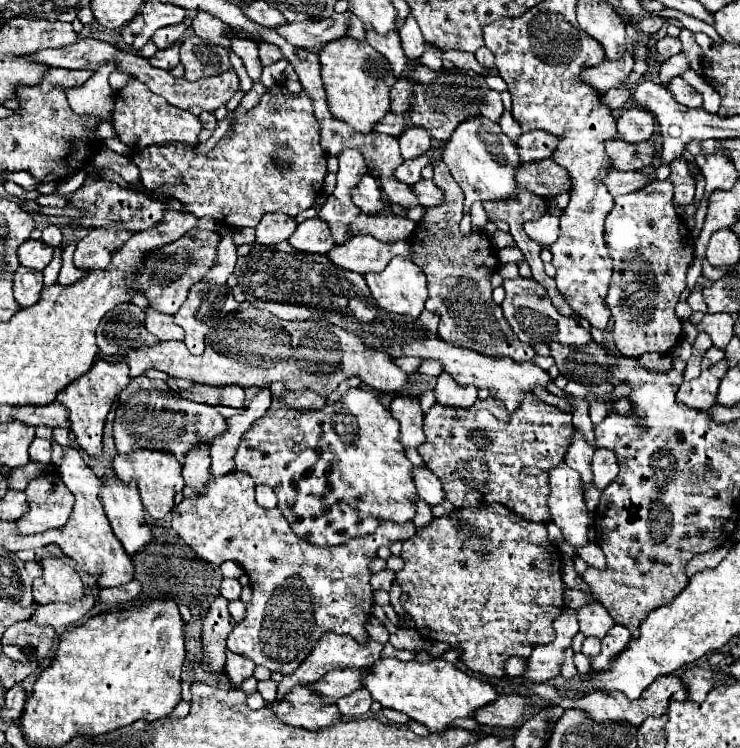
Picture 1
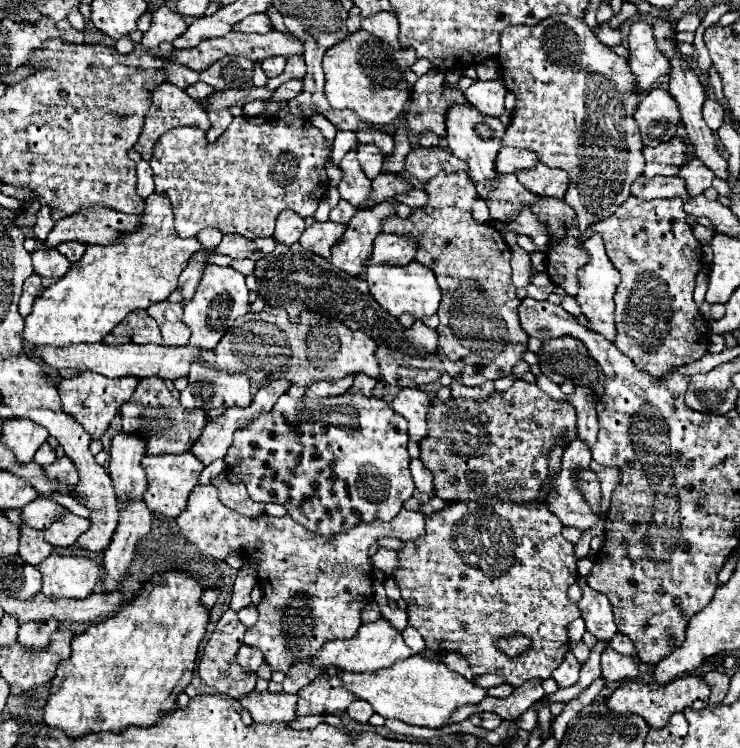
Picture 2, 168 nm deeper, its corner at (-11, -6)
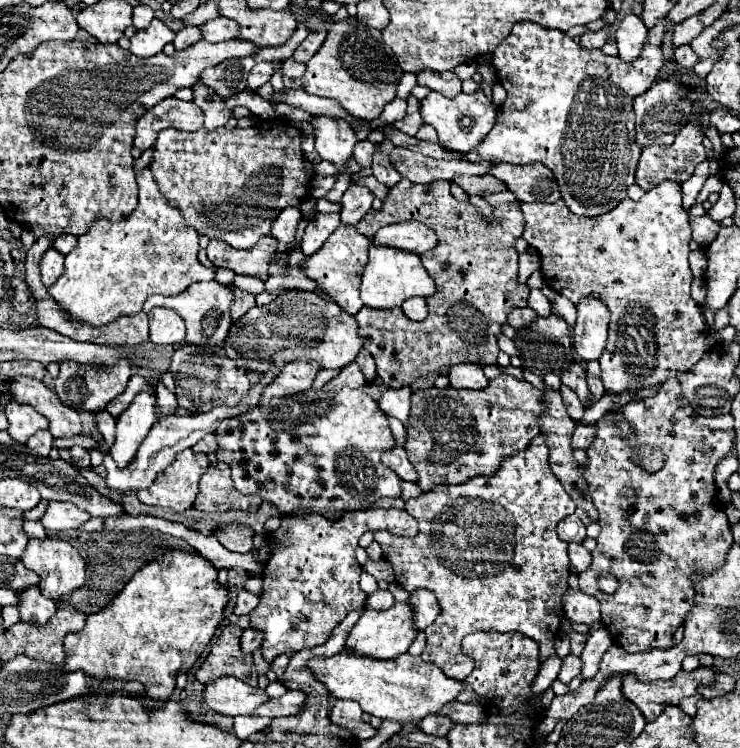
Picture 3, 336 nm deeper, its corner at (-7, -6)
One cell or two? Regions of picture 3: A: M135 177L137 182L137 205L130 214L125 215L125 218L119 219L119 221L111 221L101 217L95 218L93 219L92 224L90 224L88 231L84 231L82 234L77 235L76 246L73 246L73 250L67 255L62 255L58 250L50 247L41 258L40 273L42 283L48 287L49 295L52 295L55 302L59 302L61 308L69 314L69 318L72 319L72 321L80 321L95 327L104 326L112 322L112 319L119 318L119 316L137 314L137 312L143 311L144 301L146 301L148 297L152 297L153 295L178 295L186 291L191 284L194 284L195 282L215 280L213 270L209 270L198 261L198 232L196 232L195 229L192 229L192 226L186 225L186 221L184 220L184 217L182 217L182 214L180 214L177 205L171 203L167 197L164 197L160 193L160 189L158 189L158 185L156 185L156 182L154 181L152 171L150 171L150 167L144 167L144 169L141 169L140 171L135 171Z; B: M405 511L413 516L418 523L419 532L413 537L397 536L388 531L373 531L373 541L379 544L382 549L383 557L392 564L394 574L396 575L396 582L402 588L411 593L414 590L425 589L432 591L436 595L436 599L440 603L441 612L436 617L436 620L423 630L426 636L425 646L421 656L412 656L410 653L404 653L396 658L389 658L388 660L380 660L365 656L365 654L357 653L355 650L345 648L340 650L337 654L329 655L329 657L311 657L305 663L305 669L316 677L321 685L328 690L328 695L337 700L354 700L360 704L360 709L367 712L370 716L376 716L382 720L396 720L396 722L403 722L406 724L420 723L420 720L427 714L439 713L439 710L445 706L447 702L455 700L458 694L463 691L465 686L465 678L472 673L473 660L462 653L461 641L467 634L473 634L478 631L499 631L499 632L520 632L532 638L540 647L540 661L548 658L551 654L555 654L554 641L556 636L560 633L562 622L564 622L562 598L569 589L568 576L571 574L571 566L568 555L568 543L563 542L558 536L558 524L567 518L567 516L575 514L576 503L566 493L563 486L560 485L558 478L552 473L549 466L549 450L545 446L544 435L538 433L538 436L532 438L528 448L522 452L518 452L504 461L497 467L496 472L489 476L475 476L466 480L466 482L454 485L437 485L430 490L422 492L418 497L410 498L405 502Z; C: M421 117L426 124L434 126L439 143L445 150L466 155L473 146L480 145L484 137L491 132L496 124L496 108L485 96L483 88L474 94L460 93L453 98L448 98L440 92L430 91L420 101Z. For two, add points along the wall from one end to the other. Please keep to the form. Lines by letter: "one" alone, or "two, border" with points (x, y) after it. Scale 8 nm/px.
A: two, border (65, 255), (61, 273), (56, 281), (48, 287)
B: two, border (420, 657), (437, 665), (449, 677), (464, 681)
C: one

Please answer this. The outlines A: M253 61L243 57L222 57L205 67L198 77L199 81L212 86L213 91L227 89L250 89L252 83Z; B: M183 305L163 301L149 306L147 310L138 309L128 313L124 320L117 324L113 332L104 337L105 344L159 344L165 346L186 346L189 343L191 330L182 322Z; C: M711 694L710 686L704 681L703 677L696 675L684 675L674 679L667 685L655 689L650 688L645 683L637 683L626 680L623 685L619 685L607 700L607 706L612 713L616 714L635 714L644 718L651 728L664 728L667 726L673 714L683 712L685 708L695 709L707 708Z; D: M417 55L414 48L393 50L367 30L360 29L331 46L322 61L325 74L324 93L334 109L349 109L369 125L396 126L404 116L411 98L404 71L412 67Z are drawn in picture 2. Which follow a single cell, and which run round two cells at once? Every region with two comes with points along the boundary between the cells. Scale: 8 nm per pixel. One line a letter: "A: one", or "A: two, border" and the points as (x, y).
A: one
B: two, border (146, 310), (159, 327), (163, 344)
C: one
D: one

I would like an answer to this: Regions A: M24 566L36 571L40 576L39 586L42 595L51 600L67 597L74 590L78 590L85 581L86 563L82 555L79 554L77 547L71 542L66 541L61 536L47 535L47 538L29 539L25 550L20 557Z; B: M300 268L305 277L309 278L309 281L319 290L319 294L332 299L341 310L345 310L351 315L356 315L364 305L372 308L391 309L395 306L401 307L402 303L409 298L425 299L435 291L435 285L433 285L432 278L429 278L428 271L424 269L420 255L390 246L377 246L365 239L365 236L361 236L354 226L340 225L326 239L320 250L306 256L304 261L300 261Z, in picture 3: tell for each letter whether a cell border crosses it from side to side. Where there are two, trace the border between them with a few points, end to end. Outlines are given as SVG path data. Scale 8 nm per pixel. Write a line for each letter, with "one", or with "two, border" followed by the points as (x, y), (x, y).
A: one
B: two, border (372, 242), (368, 246), (367, 261), (361, 271), (358, 289), (360, 299), (365, 304)

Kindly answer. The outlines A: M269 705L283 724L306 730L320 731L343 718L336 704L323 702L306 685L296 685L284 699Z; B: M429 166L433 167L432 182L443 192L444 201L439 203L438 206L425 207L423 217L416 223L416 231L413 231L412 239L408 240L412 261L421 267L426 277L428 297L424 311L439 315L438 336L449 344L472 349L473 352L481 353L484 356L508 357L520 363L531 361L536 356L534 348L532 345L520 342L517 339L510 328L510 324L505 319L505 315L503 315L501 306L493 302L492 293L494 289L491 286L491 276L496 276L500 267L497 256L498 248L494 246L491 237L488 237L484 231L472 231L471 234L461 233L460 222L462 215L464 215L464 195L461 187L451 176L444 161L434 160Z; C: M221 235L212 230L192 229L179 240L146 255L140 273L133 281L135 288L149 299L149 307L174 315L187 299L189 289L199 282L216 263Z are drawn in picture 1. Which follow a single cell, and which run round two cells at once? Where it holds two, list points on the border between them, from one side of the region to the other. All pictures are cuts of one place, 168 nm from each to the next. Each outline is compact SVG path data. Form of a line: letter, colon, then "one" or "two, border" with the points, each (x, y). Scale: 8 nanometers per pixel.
A: one
B: one
C: one

